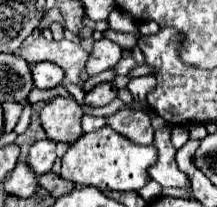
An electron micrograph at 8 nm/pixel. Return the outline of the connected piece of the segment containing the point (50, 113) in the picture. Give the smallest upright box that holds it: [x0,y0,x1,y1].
[40,95,84,143]

